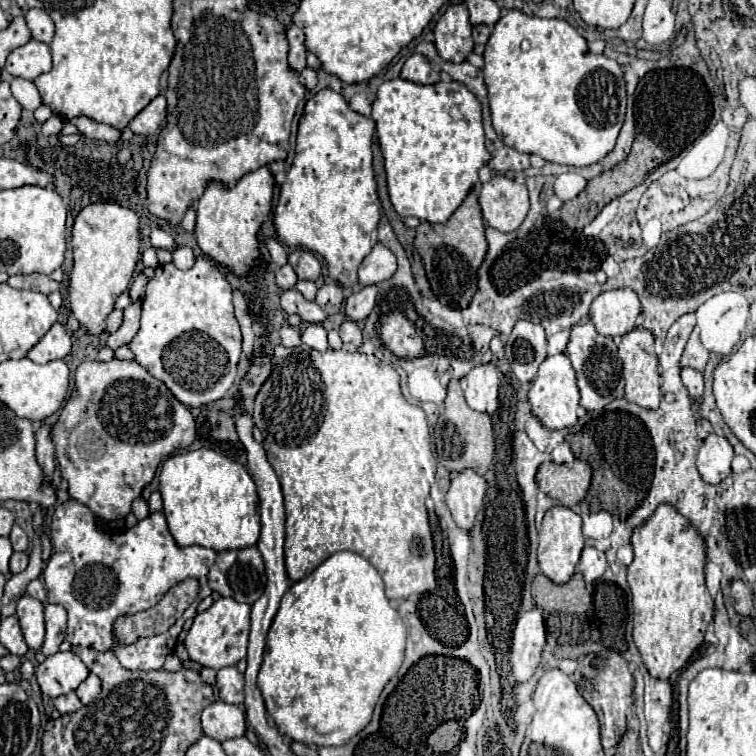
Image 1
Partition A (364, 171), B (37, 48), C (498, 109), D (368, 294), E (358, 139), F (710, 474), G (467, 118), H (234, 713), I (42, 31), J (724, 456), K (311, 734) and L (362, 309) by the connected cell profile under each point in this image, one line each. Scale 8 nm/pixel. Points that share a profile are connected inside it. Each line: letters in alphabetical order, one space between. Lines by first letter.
A E
B
C
D L
F J
G
H
I
K

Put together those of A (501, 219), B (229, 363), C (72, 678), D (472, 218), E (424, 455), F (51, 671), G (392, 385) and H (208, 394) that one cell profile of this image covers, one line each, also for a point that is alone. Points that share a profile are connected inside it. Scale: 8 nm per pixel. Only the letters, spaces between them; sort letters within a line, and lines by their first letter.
A
B H
C F
D
E G

